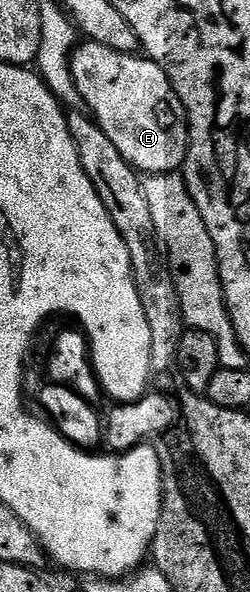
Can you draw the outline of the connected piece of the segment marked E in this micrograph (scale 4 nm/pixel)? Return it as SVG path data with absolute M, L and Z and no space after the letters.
M81 41L73 49L70 59L72 64L72 82L79 92L87 113L110 136L114 148L122 152L122 156L141 175L170 174L179 171L188 159L188 111L180 103L172 82L162 72L162 68L147 56L139 53L123 54L114 48L106 48L106 44Z

